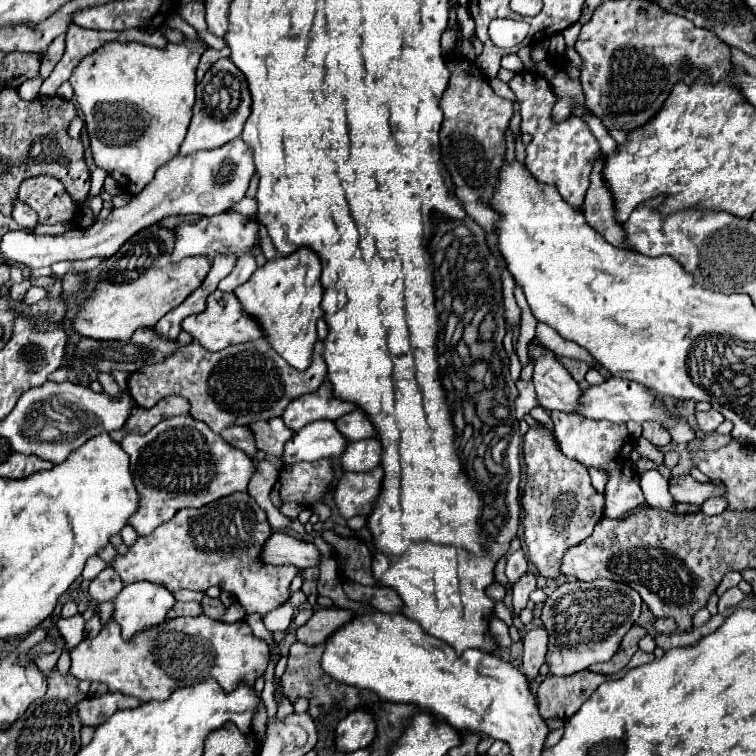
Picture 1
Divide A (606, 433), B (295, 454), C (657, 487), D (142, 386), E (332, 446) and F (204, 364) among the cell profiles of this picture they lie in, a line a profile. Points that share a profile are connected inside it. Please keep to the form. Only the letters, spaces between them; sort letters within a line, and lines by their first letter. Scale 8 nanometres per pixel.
A
B E
C
D F

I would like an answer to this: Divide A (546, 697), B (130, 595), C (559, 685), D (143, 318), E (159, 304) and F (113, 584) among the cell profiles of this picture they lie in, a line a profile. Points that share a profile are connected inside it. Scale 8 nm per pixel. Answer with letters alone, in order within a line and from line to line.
A C
B
D E
F

